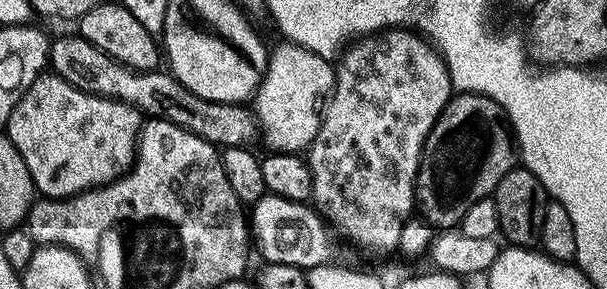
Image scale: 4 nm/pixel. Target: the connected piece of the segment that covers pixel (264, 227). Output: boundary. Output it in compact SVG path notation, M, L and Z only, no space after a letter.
M269 194L257 201L250 212L250 224L256 237L256 246L260 248L262 257L267 263L280 265L296 265L303 270L317 270L322 265L331 263L334 244L330 241L331 229L317 211L307 203L294 203L288 199Z

